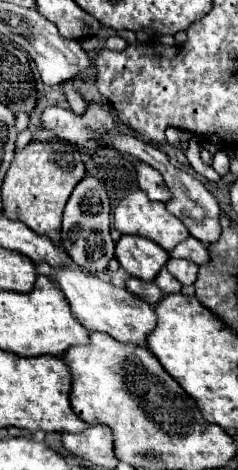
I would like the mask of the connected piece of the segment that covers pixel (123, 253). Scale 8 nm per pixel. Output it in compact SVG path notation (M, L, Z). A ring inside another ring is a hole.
M122 236L116 244L116 258L130 276L152 282L166 266L170 254L142 236Z

